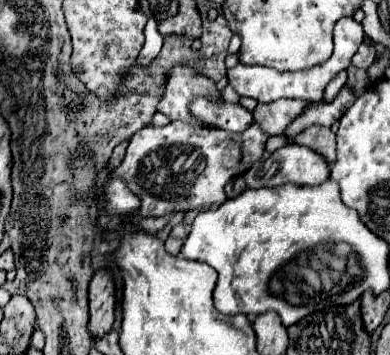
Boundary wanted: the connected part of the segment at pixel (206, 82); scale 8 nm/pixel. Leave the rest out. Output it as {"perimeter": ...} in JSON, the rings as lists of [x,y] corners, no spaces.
{"perimeter":[[[175,66],[169,72],[169,78],[165,82],[165,94],[157,106],[157,110],[171,120],[183,120],[197,124],[195,118],[189,114],[189,102],[195,96],[205,96],[209,92],[209,98],[217,98],[217,88],[215,82],[207,76],[195,74],[191,68],[185,66]]]}

